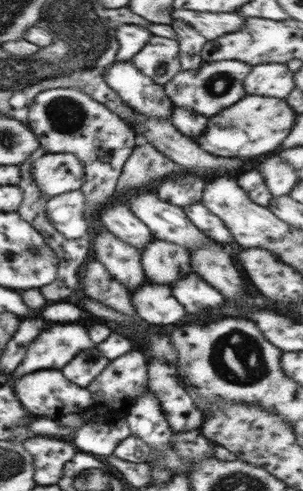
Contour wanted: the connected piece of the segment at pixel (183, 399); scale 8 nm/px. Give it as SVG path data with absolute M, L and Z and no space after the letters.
M152 356L147 362L147 371L147 388L160 401L160 409L166 413L172 432L203 430L206 416L194 405L186 388L180 386L177 369L166 360Z

